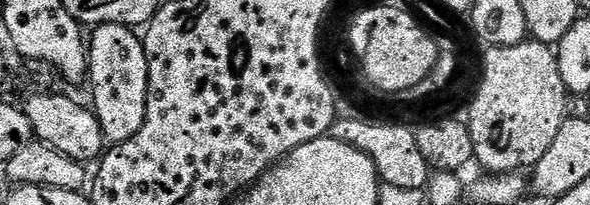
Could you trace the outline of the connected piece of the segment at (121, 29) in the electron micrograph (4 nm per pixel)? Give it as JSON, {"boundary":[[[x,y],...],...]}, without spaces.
{"boundary":[[[98,23],[92,31],[93,39],[91,35],[87,43],[87,54],[101,126],[107,129],[110,136],[117,135],[117,143],[122,143],[143,129],[147,113],[149,66],[145,44],[134,28],[124,27],[121,23]]]}

